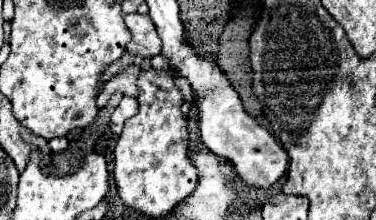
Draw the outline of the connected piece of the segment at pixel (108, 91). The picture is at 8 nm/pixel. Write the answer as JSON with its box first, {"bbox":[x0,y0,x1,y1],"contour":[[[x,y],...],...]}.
{"bbox":[96,65,140,107],"contour":[[[130,65],[128,69],[124,69],[120,75],[116,75],[114,79],[110,79],[104,89],[100,91],[96,103],[98,107],[104,107],[108,103],[108,97],[116,91],[122,91],[122,95],[130,95],[130,97],[138,97],[138,87],[136,87],[136,79],[140,75],[140,67],[138,65]]]}

